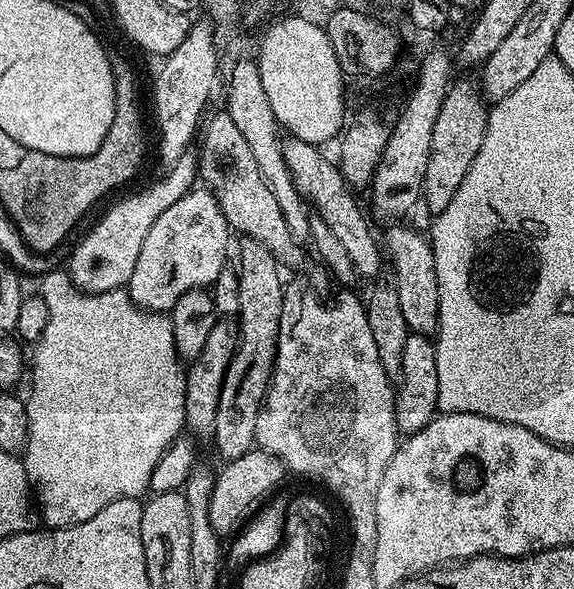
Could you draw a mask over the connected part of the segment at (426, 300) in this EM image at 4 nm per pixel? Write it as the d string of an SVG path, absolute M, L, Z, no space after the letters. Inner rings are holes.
M392 225L382 243L386 255L392 258L394 282L398 289L398 305L402 305L402 317L406 317L409 332L417 335L431 336L437 330L440 322L440 306L438 305L438 277L434 269L434 253L432 244L424 239L412 227ZM396 274L396 275L395 275Z

